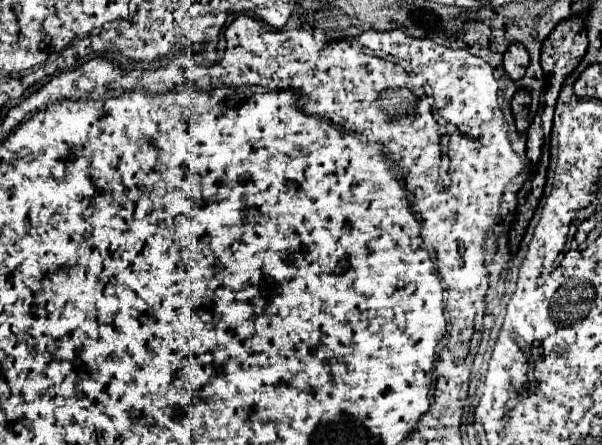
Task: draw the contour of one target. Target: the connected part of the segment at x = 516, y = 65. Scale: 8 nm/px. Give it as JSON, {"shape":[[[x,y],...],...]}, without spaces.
{"shape":[[[511,44],[511,46],[507,48],[507,52],[505,52],[503,66],[505,66],[505,70],[507,70],[507,74],[509,74],[511,80],[517,80],[519,76],[523,76],[525,70],[527,70],[527,66],[529,66],[529,54],[527,54],[525,46],[521,46],[521,44]]]}

